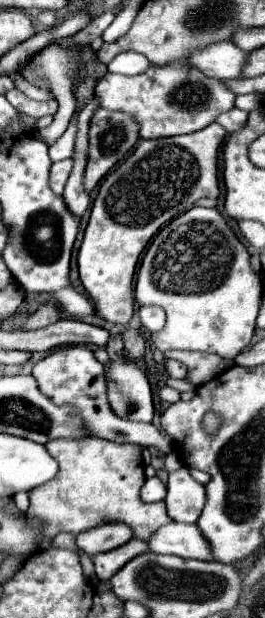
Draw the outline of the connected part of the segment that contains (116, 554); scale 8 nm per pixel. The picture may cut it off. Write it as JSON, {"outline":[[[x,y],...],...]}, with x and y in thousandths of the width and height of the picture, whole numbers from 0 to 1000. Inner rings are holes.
{"outline":[[[494,871],[479,880],[449,883],[442,890],[411,890],[411,893],[343,900],[343,906],[351,906],[351,913],[358,913],[366,935],[374,935],[381,942],[411,942],[419,932],[426,932],[472,909],[487,909],[509,896],[547,893],[547,890],[555,890],[555,880],[547,880],[540,874]]]}

